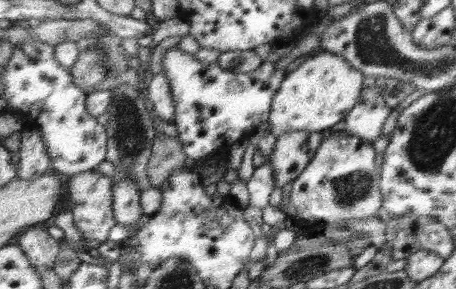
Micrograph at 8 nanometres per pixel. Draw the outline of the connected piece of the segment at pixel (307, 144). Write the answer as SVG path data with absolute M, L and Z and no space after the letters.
M299 131L287 132L276 138L267 161L271 165L277 187L293 182L306 170L324 136L321 132L310 134Z

